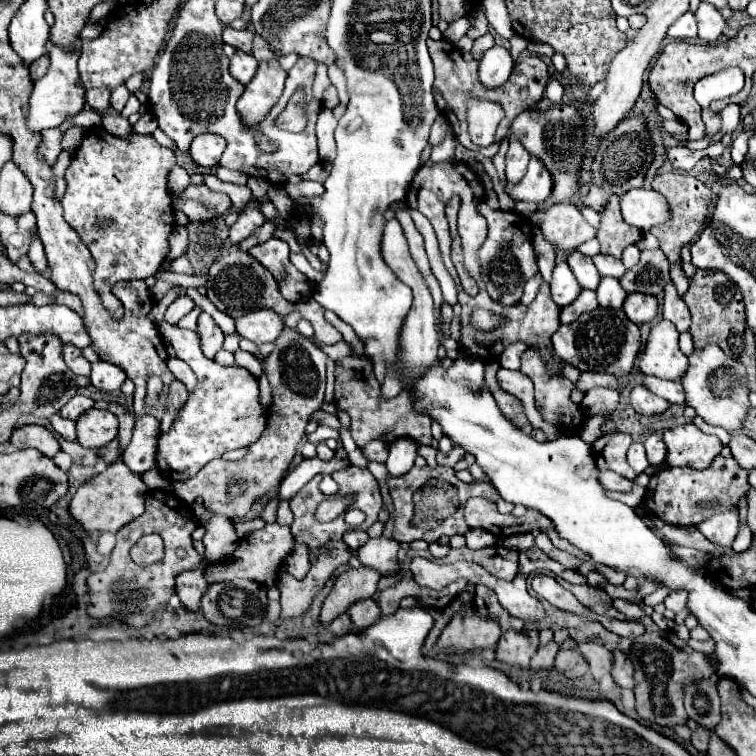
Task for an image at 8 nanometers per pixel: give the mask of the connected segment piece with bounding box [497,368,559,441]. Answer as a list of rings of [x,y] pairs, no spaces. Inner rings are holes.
[[[501,368],[497,372],[497,380],[505,392],[513,394],[515,398],[519,398],[523,402],[525,414],[527,414],[529,422],[533,424],[533,428],[541,428],[547,434],[548,441],[553,441],[559,437],[559,432],[555,430],[555,426],[547,426],[547,422],[543,422],[541,414],[537,412],[535,400],[533,400],[533,382],[523,372]]]

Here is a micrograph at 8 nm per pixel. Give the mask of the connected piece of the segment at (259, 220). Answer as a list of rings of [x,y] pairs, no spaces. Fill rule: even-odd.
[[[247,204],[247,206],[239,212],[239,220],[229,228],[229,240],[231,240],[233,244],[239,244],[239,242],[245,240],[247,236],[251,236],[263,222],[265,222],[263,212],[261,212],[255,204]]]

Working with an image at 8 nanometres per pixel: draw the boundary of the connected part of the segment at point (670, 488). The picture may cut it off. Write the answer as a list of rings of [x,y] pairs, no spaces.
[[[717,456],[713,464],[705,470],[695,468],[661,468],[651,476],[645,494],[645,508],[669,524],[693,526],[711,516],[712,505],[719,504],[724,508],[739,506],[741,496],[749,490],[747,470],[743,470],[733,456]]]

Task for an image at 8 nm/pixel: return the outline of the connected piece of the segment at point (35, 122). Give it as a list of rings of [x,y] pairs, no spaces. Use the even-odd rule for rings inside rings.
[[[81,38],[73,42],[71,50],[63,50],[61,46],[51,44],[49,46],[49,68],[43,78],[35,82],[35,88],[29,98],[29,116],[27,116],[27,128],[31,132],[43,132],[47,128],[57,128],[61,126],[67,116],[75,116],[83,110],[85,106],[85,88],[81,86],[79,80],[79,70],[77,70],[77,60],[81,50]]]

